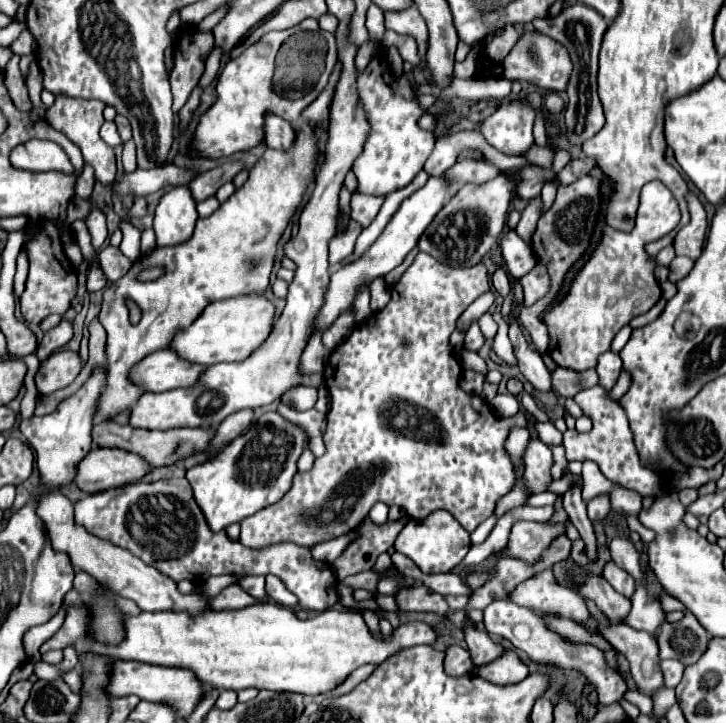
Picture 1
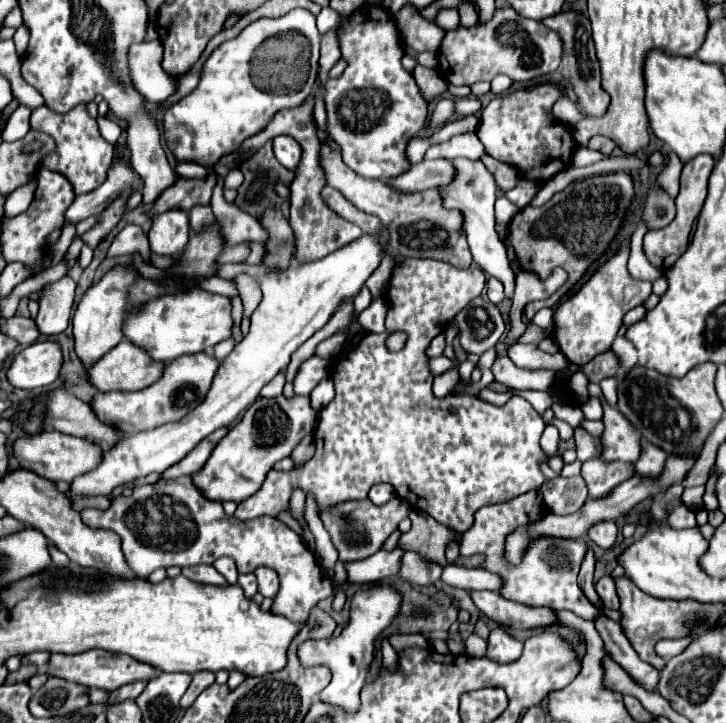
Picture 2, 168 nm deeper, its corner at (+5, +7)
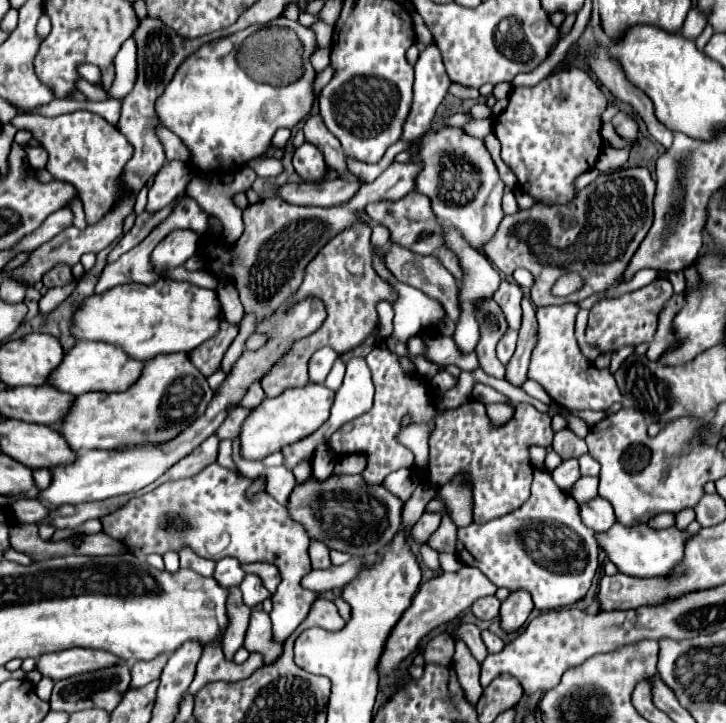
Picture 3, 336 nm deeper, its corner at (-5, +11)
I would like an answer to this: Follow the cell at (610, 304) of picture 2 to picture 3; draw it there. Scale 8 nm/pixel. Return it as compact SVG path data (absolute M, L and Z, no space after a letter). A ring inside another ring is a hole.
M664 278L664 282L652 282L636 292L620 294L614 298L602 298L590 308L586 340L590 346L596 346L604 352L618 352L624 346L638 346L642 342L650 342L658 326L658 310L672 296L672 284Z

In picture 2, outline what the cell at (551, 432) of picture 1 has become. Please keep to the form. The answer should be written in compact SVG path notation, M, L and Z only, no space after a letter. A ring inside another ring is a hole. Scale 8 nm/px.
M546 426L544 434L542 434L542 450L546 452L548 458L556 456L558 454L558 446L560 446L560 436L558 436L558 428L556 426Z

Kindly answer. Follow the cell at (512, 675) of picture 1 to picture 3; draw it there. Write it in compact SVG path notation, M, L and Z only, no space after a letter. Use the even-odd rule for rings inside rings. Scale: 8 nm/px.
M520 590L520 592L512 592L508 596L508 600L504 600L504 604L500 606L500 628L504 632L518 632L522 628L522 624L526 622L528 614L532 612L534 604L532 598L528 596L528 592Z

